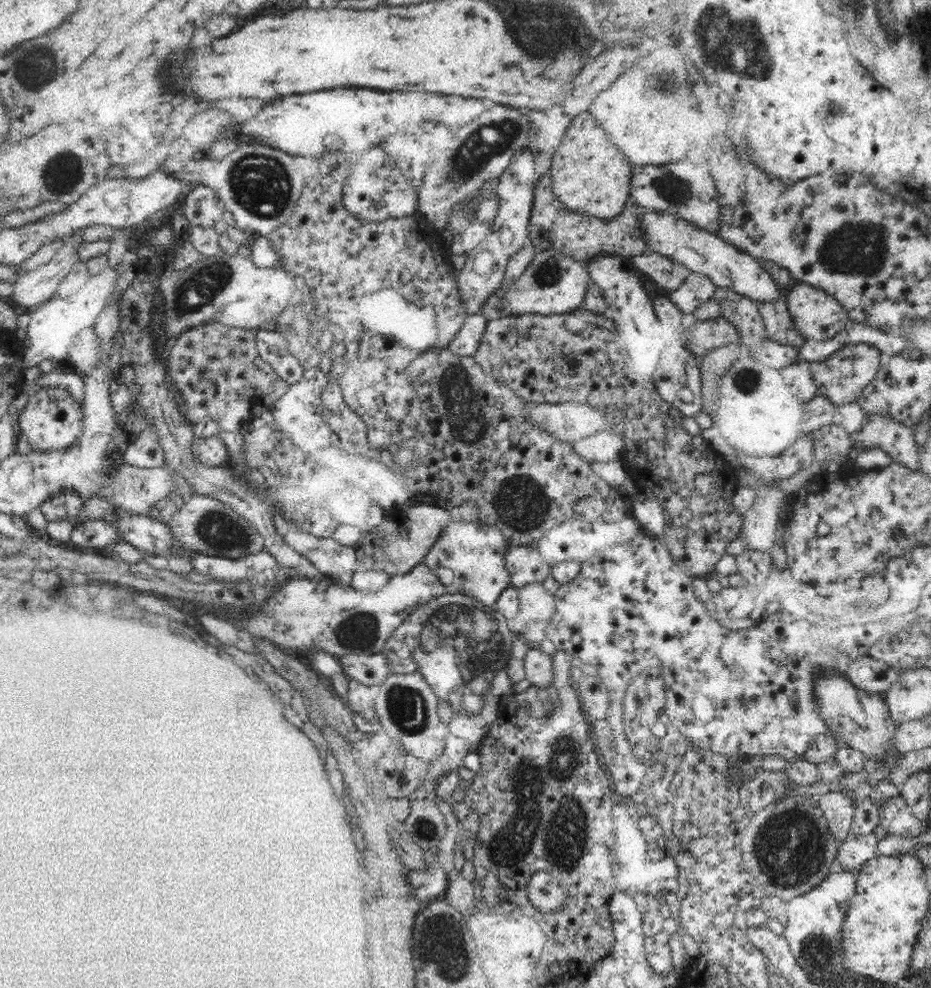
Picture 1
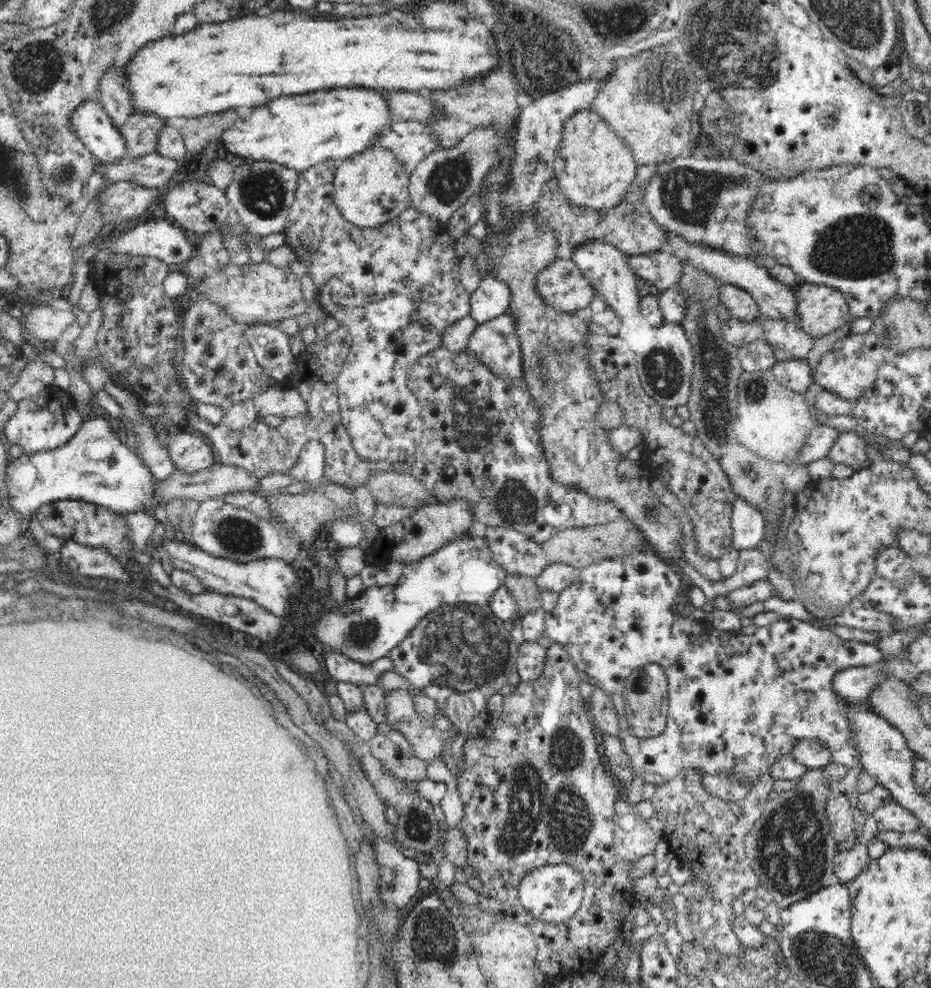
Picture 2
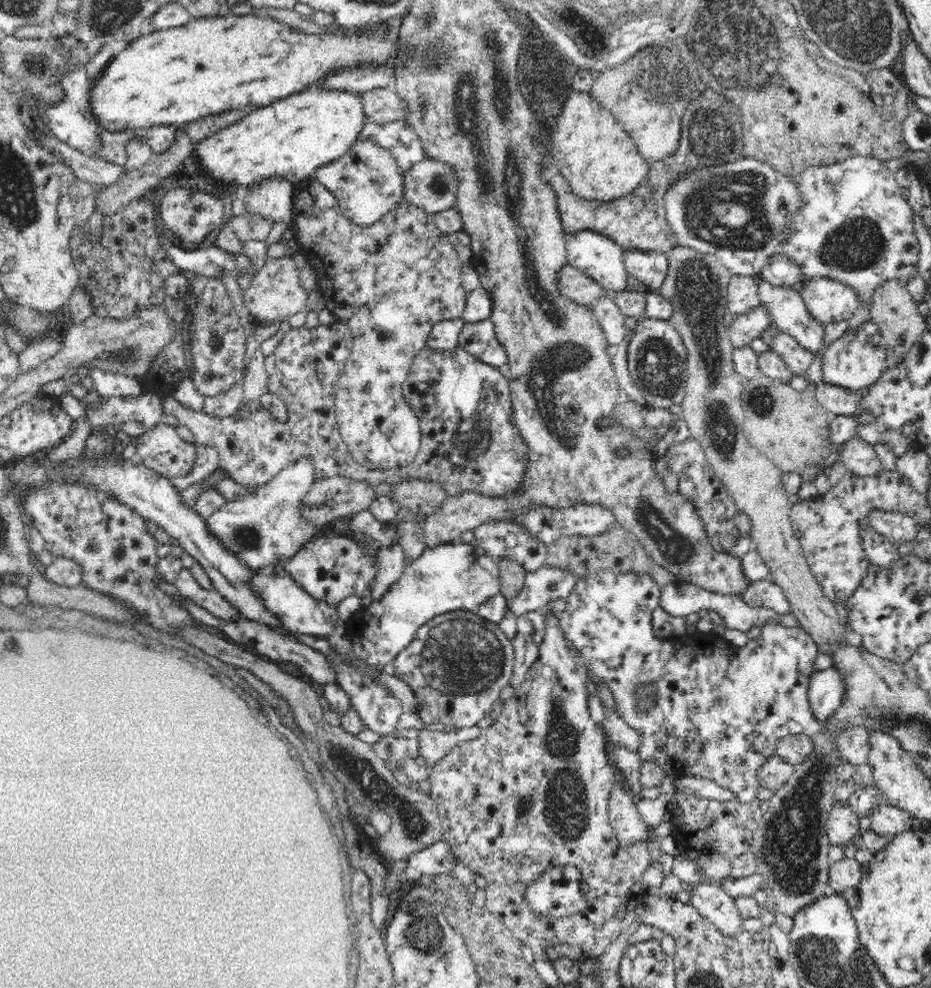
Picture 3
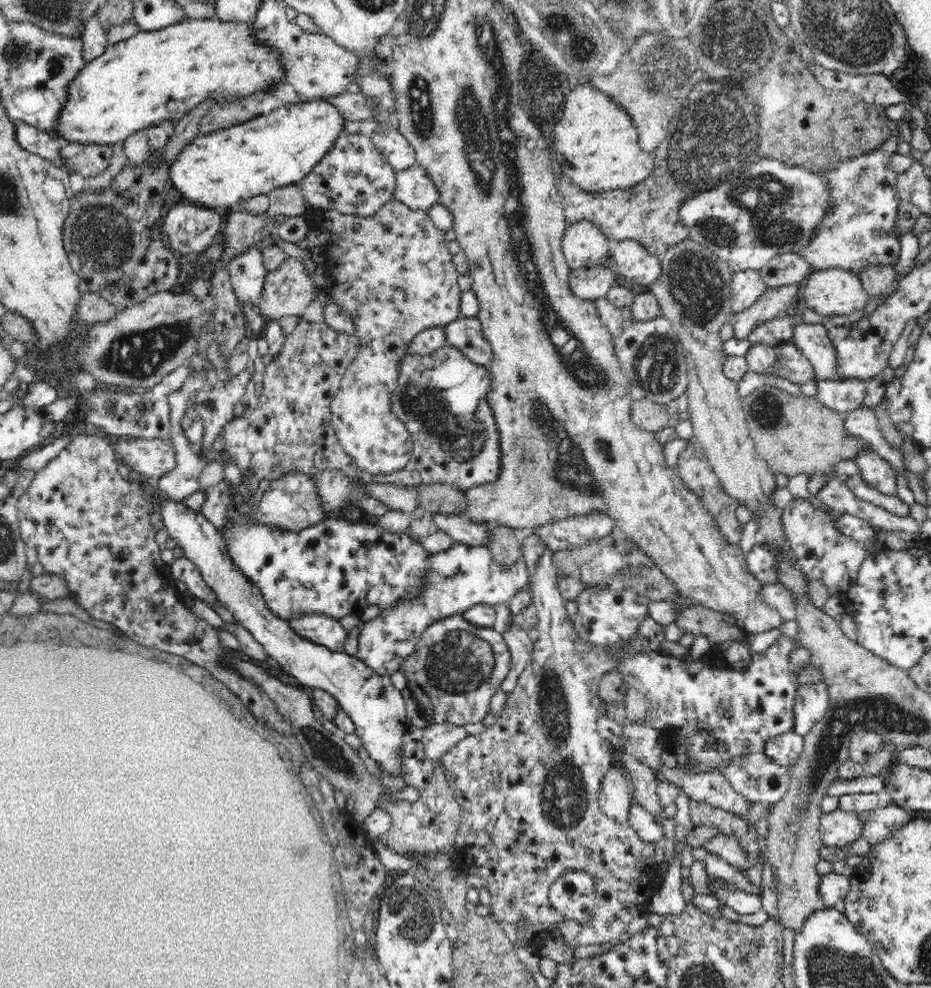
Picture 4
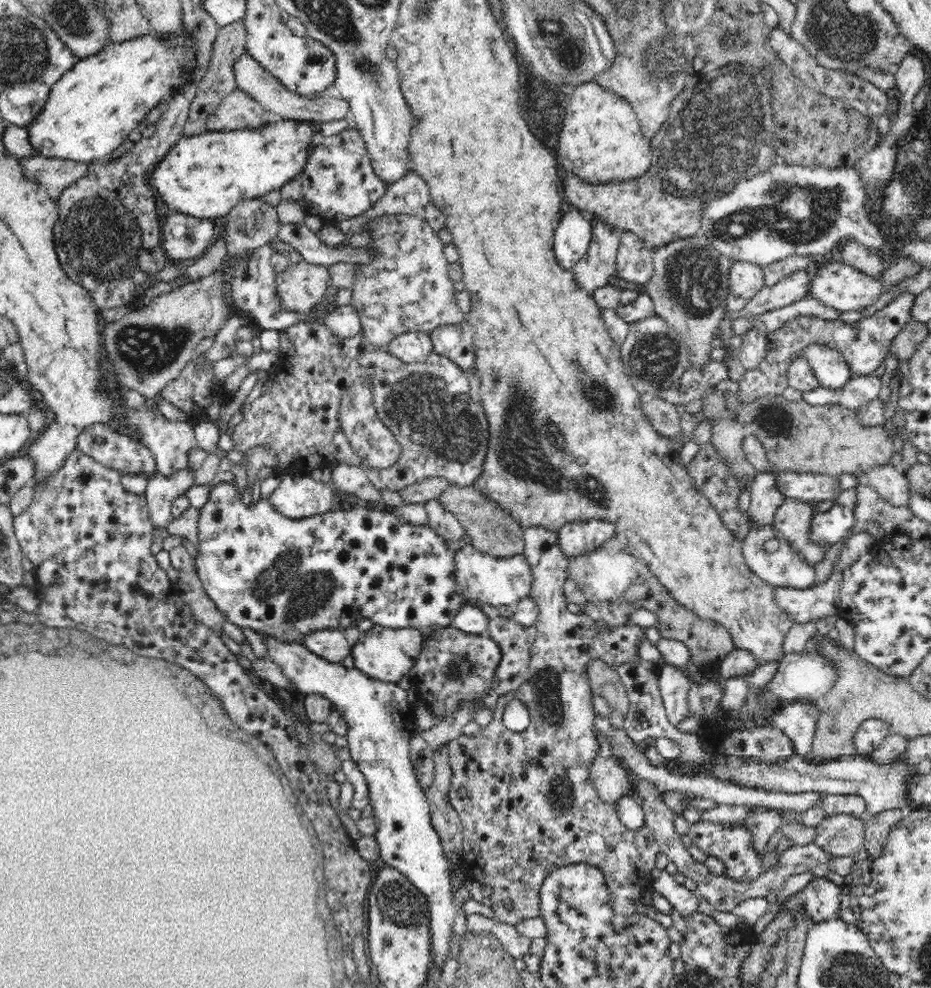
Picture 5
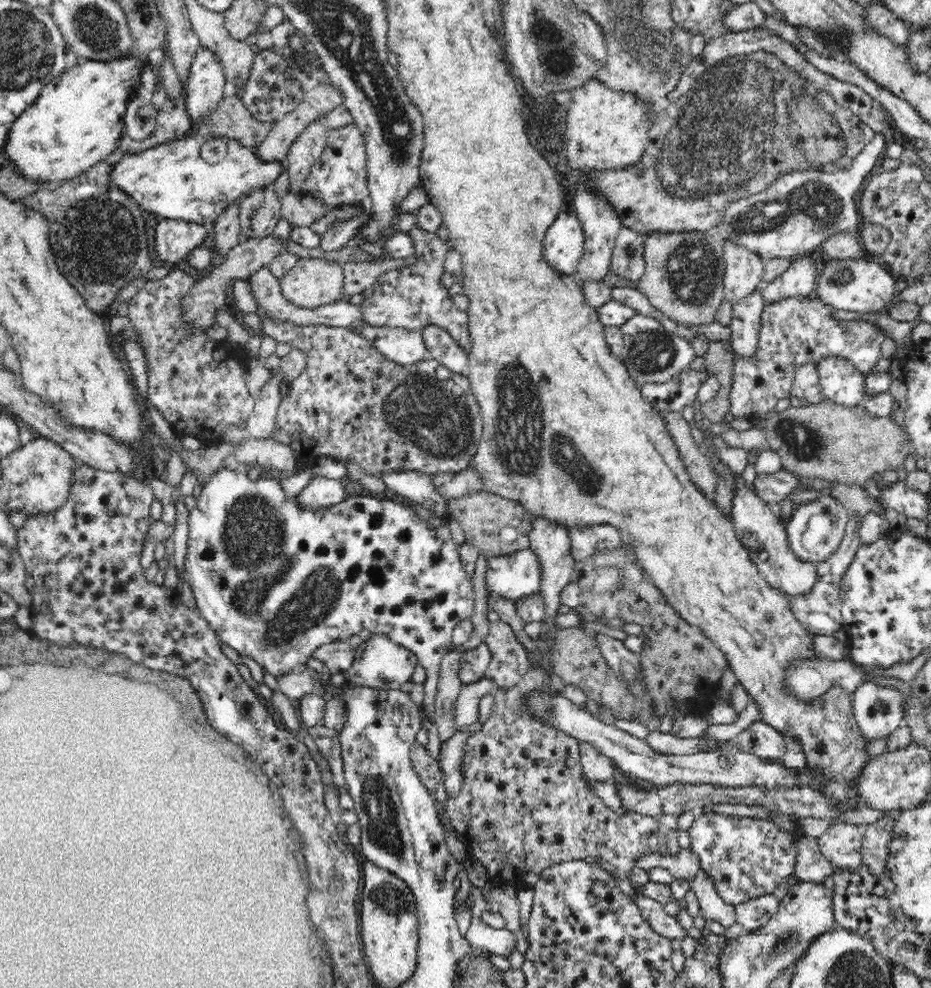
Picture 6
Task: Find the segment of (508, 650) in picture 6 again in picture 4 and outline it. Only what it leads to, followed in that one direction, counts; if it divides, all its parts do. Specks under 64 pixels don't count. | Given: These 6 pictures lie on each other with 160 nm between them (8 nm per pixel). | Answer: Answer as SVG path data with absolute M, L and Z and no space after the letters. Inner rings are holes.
M514 623L507 631L503 632L503 637L509 646L512 662L507 677L501 683L501 689L510 694L517 687L525 666L530 663L534 647L530 636L528 636L528 631L524 631Z

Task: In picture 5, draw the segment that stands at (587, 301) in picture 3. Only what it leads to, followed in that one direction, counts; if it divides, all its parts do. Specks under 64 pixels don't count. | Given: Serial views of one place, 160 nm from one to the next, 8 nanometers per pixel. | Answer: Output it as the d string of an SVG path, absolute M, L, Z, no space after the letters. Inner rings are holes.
M593 221L595 236L586 258L576 262L571 271L578 289L593 297L596 290L608 286L610 278L616 276L616 256L620 233Z

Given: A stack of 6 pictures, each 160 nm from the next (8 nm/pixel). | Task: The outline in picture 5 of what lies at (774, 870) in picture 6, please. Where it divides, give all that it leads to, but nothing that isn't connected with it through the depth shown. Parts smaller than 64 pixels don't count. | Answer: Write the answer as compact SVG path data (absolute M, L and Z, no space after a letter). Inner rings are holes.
M694 824L691 826L689 836L691 844L697 846L704 854L717 856L724 861L727 868L727 875L736 881L751 882L757 876L766 872L770 866L775 866L778 858L775 853L766 853L762 859L756 856L751 846L751 832L744 827L726 829L723 824Z

